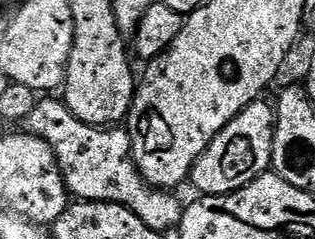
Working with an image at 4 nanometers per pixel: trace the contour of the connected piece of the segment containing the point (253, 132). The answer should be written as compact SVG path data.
M261 98L246 106L246 110L239 112L200 155L190 177L190 184L197 188L200 196L225 196L237 192L272 168L276 113L273 105L266 101Z

